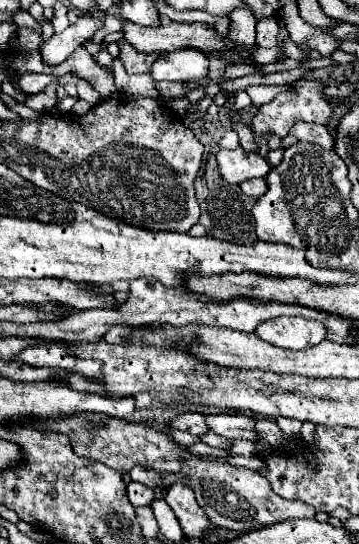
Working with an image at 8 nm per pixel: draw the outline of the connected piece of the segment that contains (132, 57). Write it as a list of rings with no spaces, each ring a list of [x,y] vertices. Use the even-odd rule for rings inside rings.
[[[118,41],[120,45],[120,61],[124,63],[124,69],[128,73],[150,73],[150,61],[154,61],[154,57],[158,57],[156,53],[138,53],[136,49],[130,49],[130,45],[126,45],[126,41]]]

